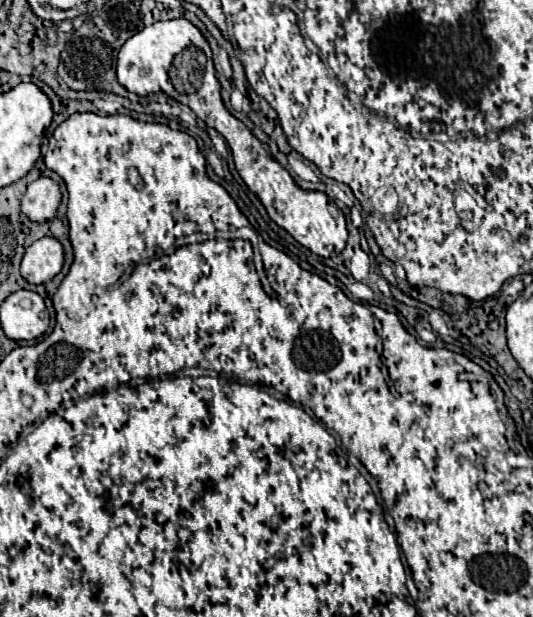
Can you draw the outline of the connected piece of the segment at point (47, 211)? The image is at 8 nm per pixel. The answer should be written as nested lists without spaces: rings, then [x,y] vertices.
[[[37,178],[33,184],[27,186],[27,192],[21,200],[21,212],[31,222],[49,222],[55,218],[55,212],[61,204],[61,190],[59,184],[51,178]]]

